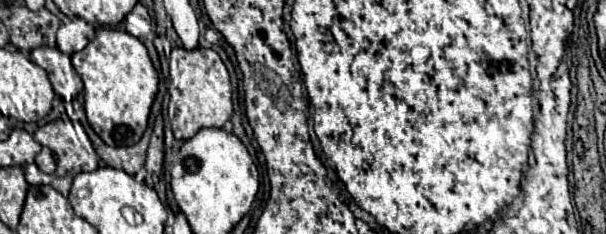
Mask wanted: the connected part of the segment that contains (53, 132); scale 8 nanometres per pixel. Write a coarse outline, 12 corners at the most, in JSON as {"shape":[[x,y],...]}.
{"shape":[[54,120],[34,132],[58,154],[58,168],[42,184],[68,196],[78,172],[100,166],[83,127]]}

